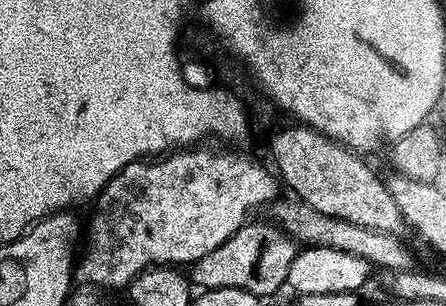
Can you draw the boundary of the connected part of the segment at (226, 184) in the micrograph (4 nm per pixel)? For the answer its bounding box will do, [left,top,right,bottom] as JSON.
[75,145,279,289]

